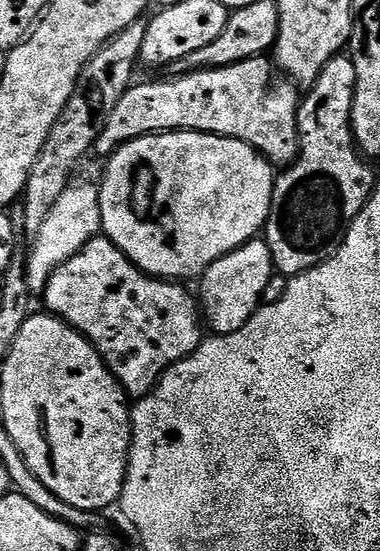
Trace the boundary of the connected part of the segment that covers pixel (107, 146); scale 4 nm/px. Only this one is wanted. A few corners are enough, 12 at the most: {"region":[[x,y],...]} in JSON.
{"region":[[266,56],[135,83],[93,155],[159,132],[298,159],[300,92]]}

